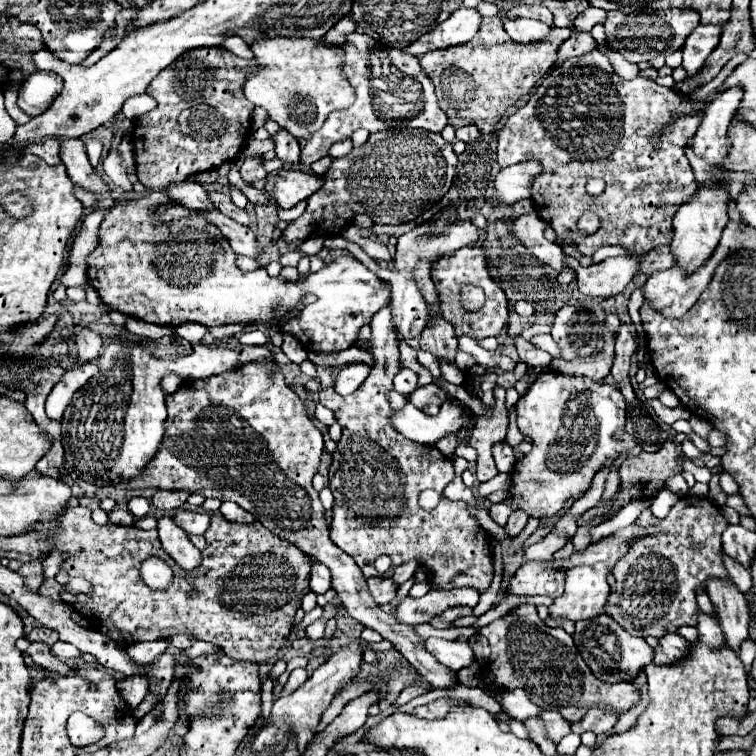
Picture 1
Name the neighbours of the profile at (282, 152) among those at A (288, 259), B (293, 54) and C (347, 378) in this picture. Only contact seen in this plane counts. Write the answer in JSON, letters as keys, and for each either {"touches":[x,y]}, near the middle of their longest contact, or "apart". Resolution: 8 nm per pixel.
{"A":"apart","B":{"touches":[289,133]},"C":"apart"}

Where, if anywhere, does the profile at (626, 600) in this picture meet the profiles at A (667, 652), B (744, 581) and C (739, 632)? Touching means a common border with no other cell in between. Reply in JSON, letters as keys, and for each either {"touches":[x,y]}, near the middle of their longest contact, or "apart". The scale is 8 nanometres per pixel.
{"A":{"touches":[666,633]},"B":{"touches":[723,565]},"C":{"touches":[715,575]}}

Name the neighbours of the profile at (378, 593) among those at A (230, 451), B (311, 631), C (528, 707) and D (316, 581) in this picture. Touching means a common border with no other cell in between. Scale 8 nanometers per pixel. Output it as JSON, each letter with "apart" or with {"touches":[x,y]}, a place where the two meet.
{"A":{"touches":[370,594]},"B":"apart","C":"apart","D":"apart"}

